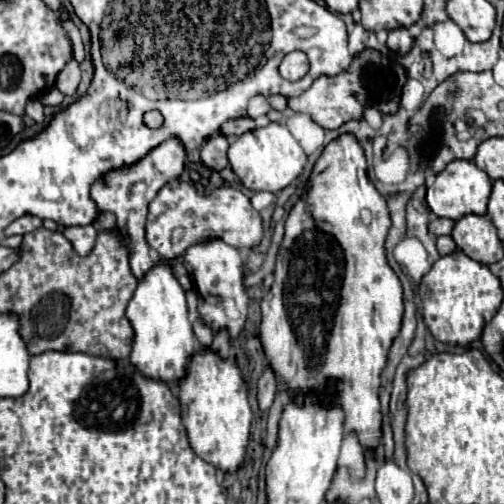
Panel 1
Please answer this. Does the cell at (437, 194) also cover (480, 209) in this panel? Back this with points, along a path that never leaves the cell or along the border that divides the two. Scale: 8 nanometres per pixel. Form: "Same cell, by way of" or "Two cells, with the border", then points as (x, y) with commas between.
Same cell, by way of (461, 190)

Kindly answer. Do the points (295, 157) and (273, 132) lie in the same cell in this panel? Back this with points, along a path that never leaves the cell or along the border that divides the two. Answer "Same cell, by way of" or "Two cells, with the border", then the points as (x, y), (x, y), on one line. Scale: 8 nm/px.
Same cell, by way of (296, 150)

